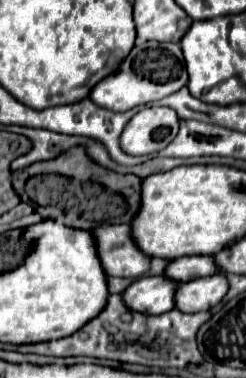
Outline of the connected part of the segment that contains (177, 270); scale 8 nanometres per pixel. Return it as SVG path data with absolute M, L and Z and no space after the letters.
M188 256L180 260L172 260L166 266L166 276L176 282L188 282L200 276L212 276L216 274L218 268L212 260L212 256Z

